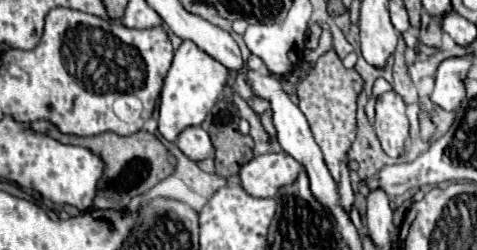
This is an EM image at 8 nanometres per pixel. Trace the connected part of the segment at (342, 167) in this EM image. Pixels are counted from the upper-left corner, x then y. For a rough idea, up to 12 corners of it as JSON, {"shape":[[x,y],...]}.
{"shape":[[334,50],[298,84],[298,106],[354,206],[346,152],[356,140],[362,76]]}

